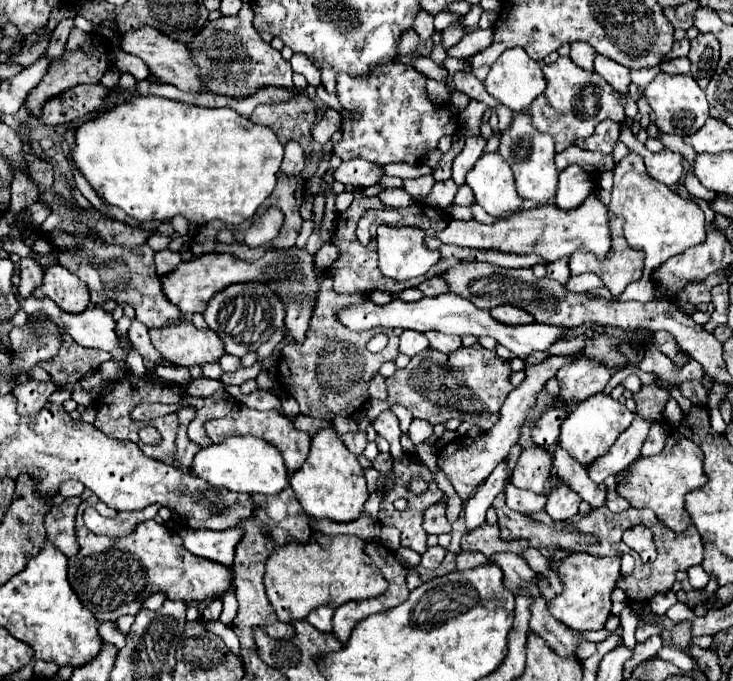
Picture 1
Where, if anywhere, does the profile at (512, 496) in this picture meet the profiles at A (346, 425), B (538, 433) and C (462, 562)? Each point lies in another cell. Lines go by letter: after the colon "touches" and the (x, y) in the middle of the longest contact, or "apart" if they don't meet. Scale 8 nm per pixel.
A: apart
B: apart
C: apart

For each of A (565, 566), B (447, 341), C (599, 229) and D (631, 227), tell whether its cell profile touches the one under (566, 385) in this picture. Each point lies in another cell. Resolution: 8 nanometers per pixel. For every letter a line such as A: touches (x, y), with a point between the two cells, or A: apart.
A: apart
B: apart
C: apart
D: apart

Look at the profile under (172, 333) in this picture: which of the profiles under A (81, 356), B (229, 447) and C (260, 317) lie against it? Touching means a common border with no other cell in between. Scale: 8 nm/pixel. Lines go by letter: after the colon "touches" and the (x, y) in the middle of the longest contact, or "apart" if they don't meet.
A: apart
B: apart
C: touches (219, 337)

